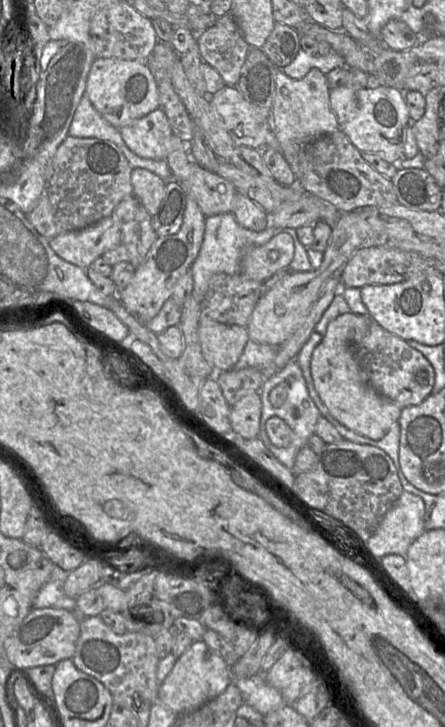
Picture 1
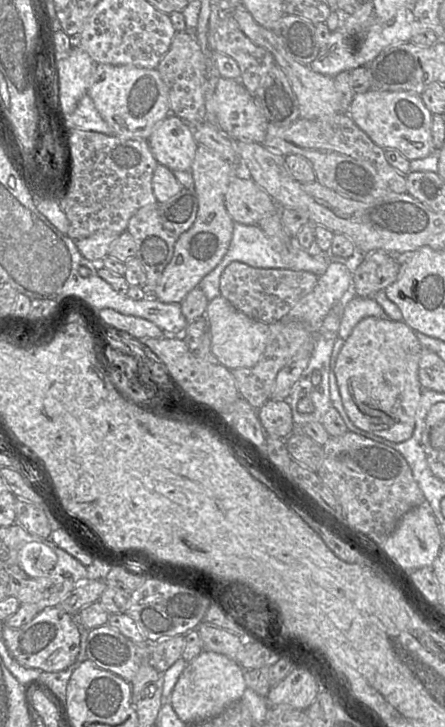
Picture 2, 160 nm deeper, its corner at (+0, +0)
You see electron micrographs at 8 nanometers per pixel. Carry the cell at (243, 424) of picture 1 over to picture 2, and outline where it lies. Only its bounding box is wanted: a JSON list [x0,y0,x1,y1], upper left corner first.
[257,400,294,439]

